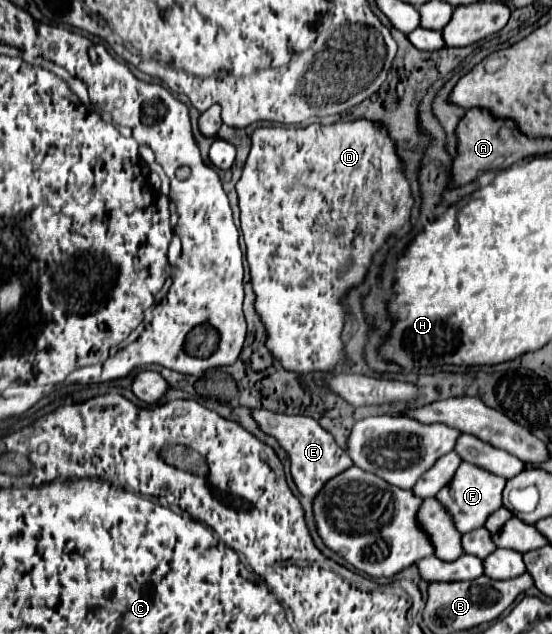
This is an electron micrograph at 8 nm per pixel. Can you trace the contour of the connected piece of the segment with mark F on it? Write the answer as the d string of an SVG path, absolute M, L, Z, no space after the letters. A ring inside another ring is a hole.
M460 463L460 467L454 473L452 481L436 493L436 499L450 513L454 527L464 535L470 529L482 527L486 523L488 515L502 507L502 489L504 489L504 485L506 485L504 477L494 477L492 473L486 473L484 469L478 469L476 465Z

